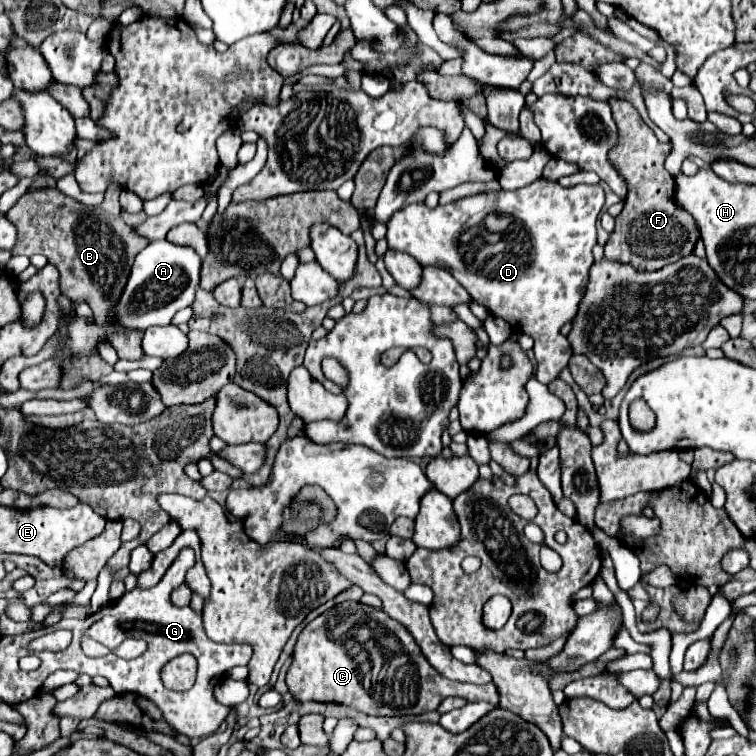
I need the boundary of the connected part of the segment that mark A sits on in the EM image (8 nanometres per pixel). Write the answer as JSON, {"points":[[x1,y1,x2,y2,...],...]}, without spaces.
{"points":[[166,239,152,241,136,255,130,279,116,307,116,321,122,329,146,329,150,325,170,325,176,311,192,305,196,287,200,283,202,259,188,247,174,245]]}

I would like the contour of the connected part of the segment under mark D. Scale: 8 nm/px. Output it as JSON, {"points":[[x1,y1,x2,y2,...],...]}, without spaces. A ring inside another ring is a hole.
{"points":[[536,179,534,183,514,189,514,191,494,191,494,193,478,193,454,203,438,205,434,209,424,203,406,205,396,211,386,223,388,233,386,241,390,249,406,251,412,255,422,267,426,265,442,265,446,267,456,281,470,293,470,297,488,309,490,315,498,315,506,319,516,331,524,331,534,339,534,355,538,361,536,379,540,383,554,381,560,371,568,365,568,339,560,335,560,329,574,319,578,313,578,303,584,295,588,283,588,271,594,263,592,247,596,245,596,219,604,207,604,189,600,185,574,185,562,187,558,181],[488,213,510,215,512,229,508,229,508,237,504,247,496,243,492,249,476,251,474,241,462,241,462,233,470,229,470,225,482,225]]}

